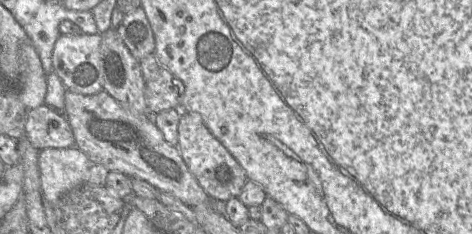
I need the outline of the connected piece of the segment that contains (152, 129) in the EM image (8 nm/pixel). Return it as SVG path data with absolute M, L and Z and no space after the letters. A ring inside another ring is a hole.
M67 90L63 114L72 128L74 146L81 149L92 164L100 164L108 171L118 171L128 177L142 179L189 207L211 200L188 169L178 147L165 140L151 115L137 116L131 113L105 90L93 95Z

